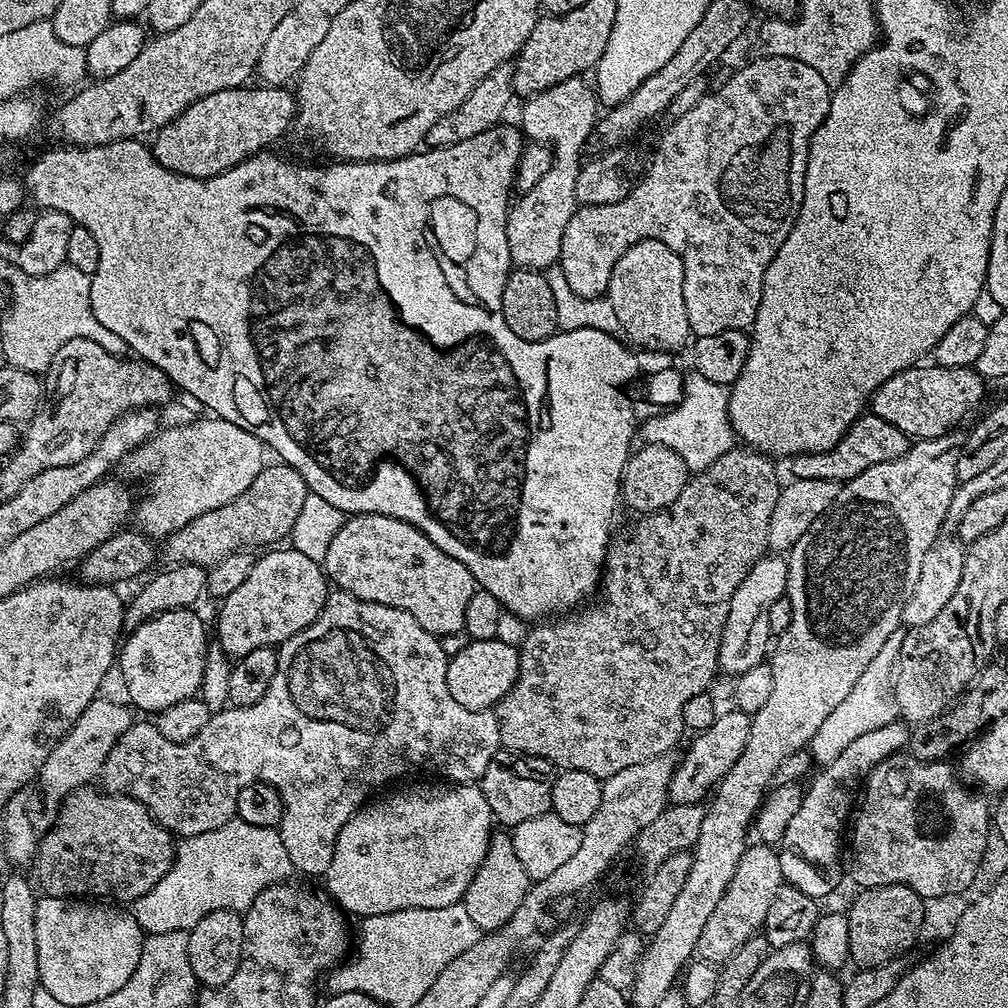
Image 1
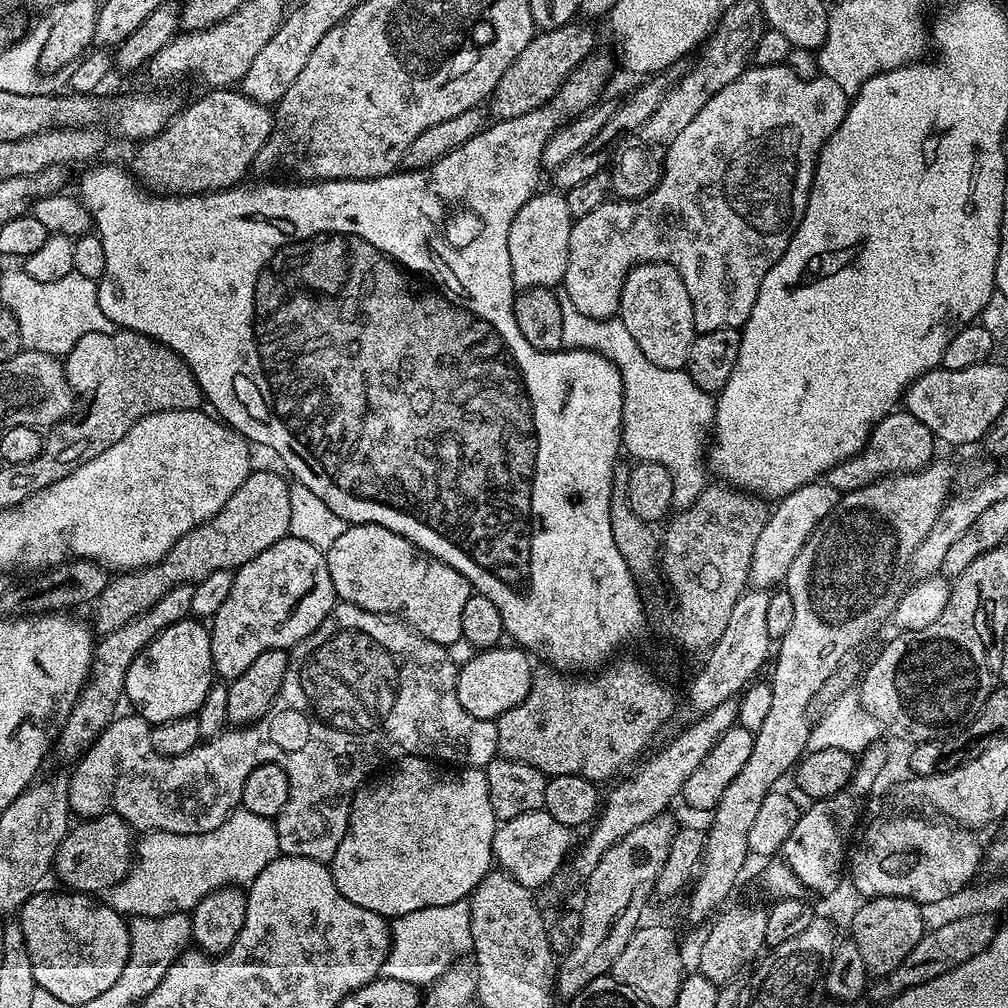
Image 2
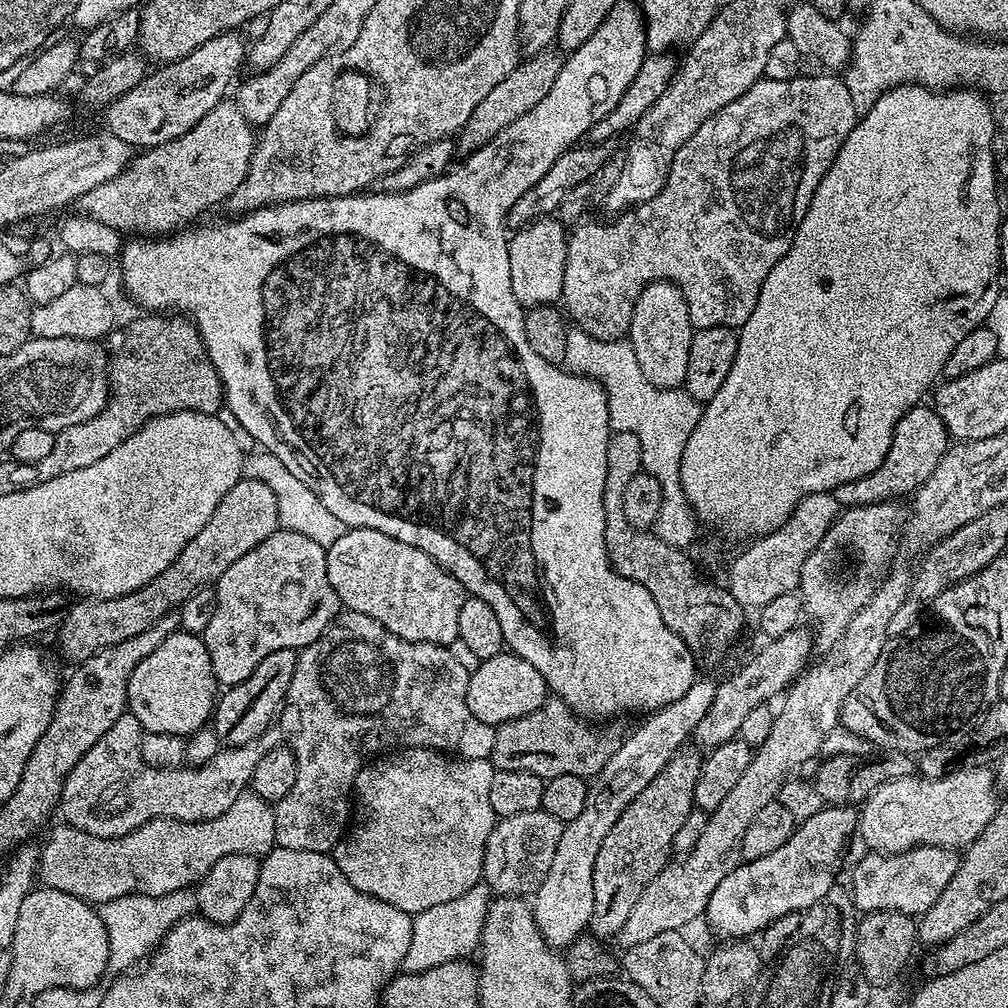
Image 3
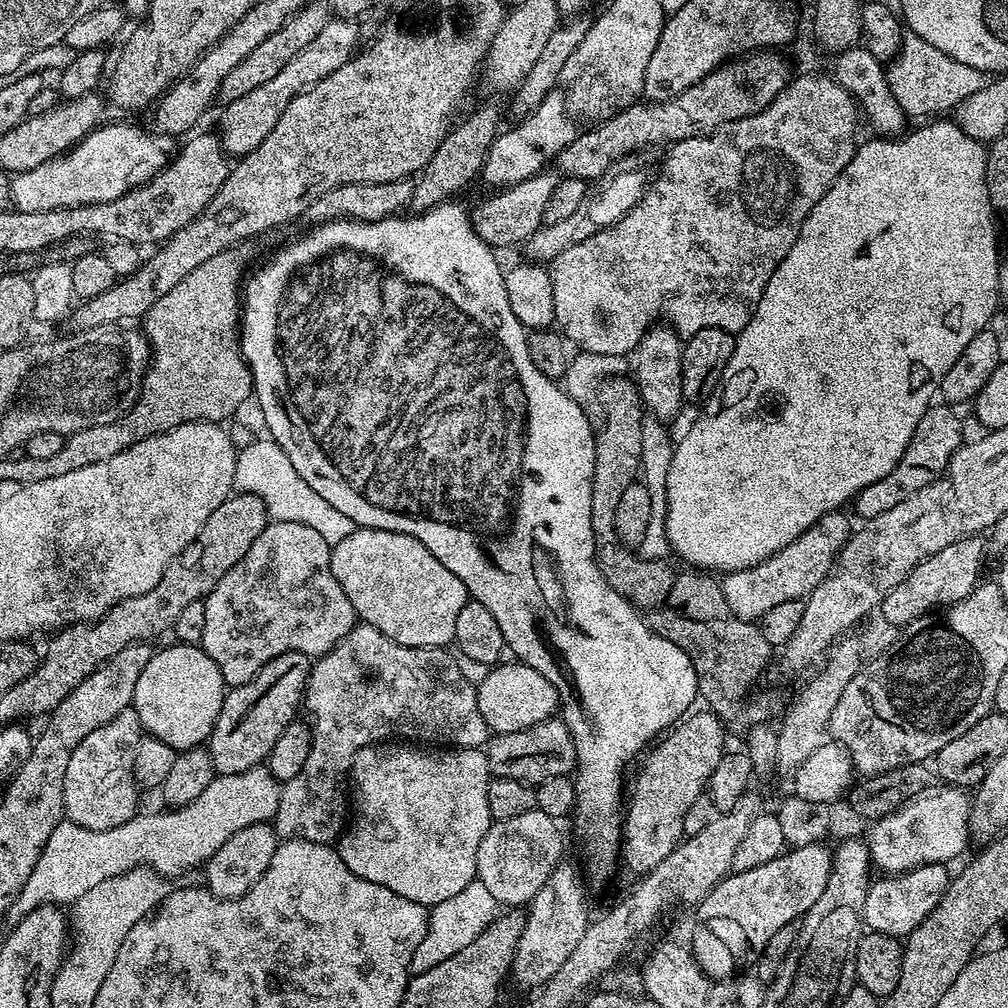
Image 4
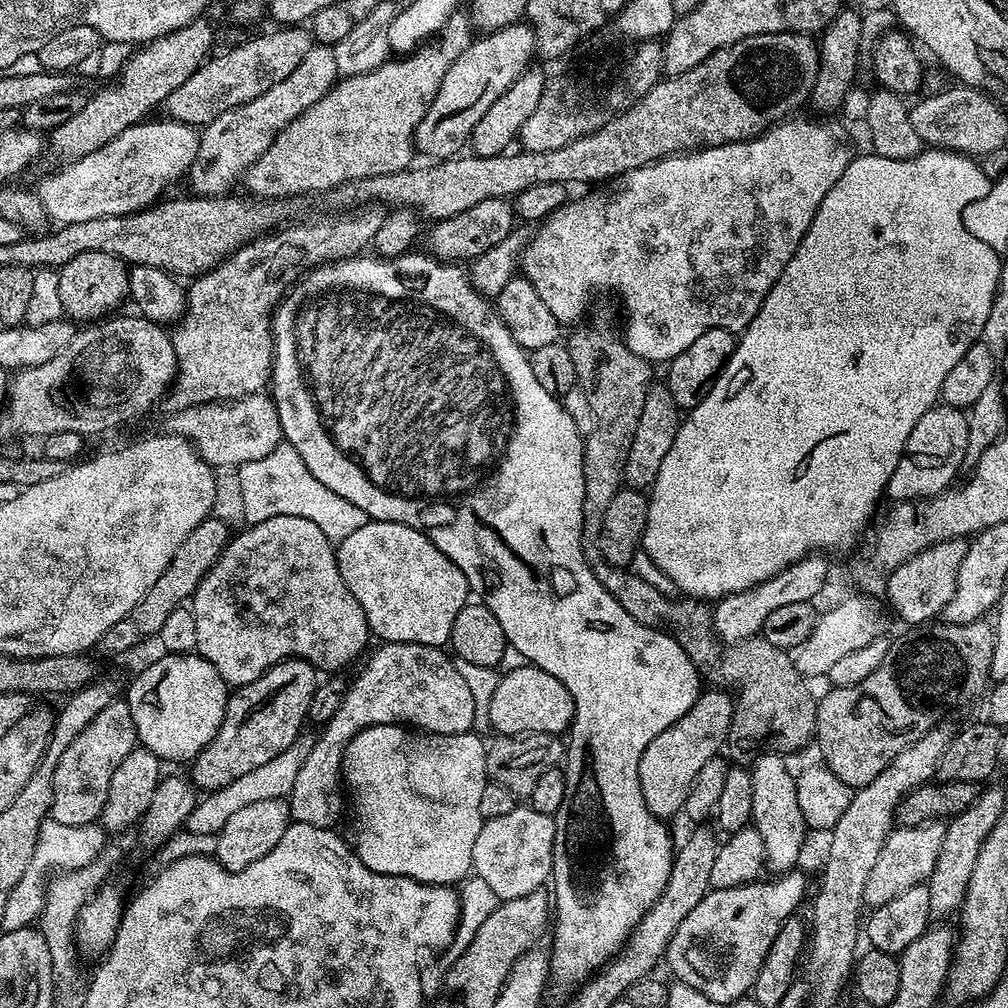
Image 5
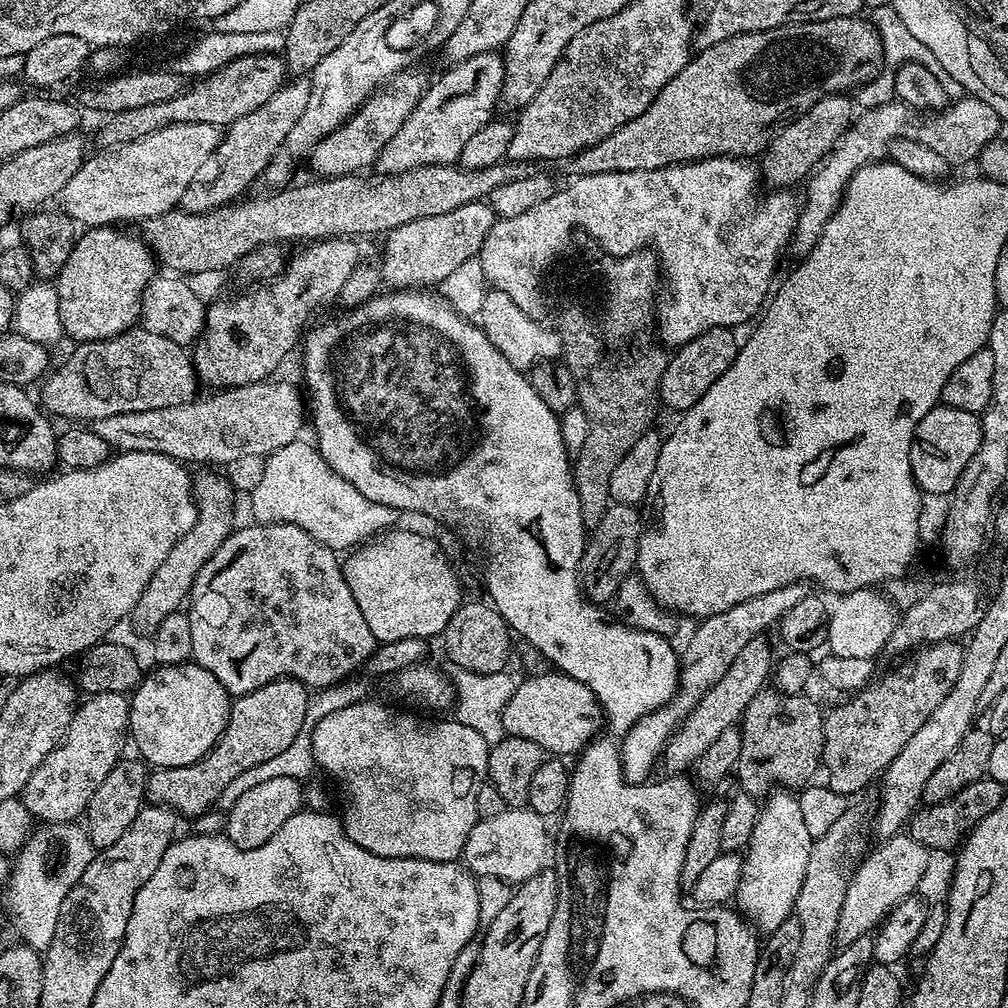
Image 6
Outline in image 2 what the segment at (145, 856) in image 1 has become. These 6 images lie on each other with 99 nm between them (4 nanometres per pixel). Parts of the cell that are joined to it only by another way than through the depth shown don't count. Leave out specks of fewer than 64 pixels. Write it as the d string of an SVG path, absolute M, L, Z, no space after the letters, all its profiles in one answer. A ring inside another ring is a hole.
M107 812L105 816L84 818L76 823L73 823L71 827L69 827L64 840L57 848L54 876L56 874L57 878L64 883L61 885L63 885L65 889L74 892L83 892L85 894L107 893L109 888L113 888L119 880L123 880L124 877L127 876L128 869L131 868L134 863L133 829L128 827L128 824L121 816L116 816L112 812Z

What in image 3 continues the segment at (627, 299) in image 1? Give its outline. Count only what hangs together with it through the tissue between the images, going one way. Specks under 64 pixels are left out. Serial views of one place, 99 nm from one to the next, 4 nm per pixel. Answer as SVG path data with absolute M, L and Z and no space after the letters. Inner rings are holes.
M656 280L638 294L626 339L634 346L638 366L642 366L642 374L650 383L659 388L680 388L686 378L686 362L690 362L693 331L680 287L668 280Z

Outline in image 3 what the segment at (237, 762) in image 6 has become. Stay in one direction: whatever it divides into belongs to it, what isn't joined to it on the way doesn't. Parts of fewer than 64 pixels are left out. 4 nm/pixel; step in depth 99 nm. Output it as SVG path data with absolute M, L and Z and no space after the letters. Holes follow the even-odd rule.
M295 648L274 650L274 654L266 654L258 666L254 666L254 674L242 682L225 687L219 693L214 709L214 727L221 745L230 748L241 748L261 739L268 727L277 723L280 709L290 690L290 678L294 674L294 666L298 652Z

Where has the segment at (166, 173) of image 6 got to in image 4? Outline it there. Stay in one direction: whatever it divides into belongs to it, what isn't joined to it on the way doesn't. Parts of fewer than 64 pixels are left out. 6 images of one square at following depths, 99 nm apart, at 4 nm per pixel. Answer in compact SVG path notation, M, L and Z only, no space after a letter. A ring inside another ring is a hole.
M101 123L64 155L42 162L32 170L15 173L11 177L12 207L18 212L33 212L122 198L122 194L157 176L174 155L173 137L145 128Z

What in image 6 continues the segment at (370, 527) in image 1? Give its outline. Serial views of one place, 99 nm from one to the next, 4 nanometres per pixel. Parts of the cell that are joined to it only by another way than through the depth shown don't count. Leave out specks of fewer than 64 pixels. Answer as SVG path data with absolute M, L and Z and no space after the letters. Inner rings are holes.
M416 530L385 531L379 538L369 539L349 551L348 561L345 559L342 564L350 594L354 594L354 602L358 602L358 610L362 610L366 626L370 626L370 634L382 644L402 638L428 640L432 636L439 637L462 603L460 580L452 573L452 564L444 557L439 542L412 531Z

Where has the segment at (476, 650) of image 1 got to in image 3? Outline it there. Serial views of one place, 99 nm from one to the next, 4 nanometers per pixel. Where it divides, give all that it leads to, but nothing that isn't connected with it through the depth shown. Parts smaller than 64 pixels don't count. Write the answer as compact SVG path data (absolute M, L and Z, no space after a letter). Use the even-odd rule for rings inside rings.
M510 650L481 660L479 666L470 672L466 686L466 706L470 706L470 714L493 726L534 714L534 710L538 710L538 706L542 706L549 696L548 683L542 674L538 674L538 670L534 670L526 658L516 656Z

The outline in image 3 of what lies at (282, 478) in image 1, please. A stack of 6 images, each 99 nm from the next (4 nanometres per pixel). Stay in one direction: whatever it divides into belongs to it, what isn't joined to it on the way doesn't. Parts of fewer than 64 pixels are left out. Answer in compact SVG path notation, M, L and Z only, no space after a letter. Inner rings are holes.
M240 479L226 498L218 502L218 510L210 514L210 522L206 522L190 542L186 542L186 550L182 550L182 554L178 554L178 558L174 558L174 562L170 562L154 582L118 598L77 599L65 611L58 629L61 654L71 662L79 662L98 654L98 650L106 646L118 646L118 642L126 642L126 638L142 634L142 630L154 626L154 622L167 612L177 611L200 588L215 585L222 574L242 558L242 554L250 554L258 542L266 542L266 538L279 528L278 498L274 498L274 490L261 480Z

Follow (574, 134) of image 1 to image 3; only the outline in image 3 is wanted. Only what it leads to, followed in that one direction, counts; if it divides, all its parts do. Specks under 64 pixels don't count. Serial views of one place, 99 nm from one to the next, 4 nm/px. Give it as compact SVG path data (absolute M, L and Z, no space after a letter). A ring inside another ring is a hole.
M556 218L535 220L511 233L508 241L510 286L514 286L514 298L525 309L555 305L563 297L568 238L565 225Z

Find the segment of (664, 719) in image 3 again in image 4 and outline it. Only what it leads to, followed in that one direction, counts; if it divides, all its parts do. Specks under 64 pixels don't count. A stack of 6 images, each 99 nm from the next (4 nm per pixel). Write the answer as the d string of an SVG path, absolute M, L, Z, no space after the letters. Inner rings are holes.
M557 864L550 878L546 878L542 890L538 890L527 905L528 921L516 947L511 970L514 980L516 976L517 982L524 988L536 990L543 986L556 973L558 966L562 966L562 962L574 954L574 946L578 946L578 942L582 942L582 934L586 934L590 923L588 892L584 889L585 877L581 865L577 864Z

